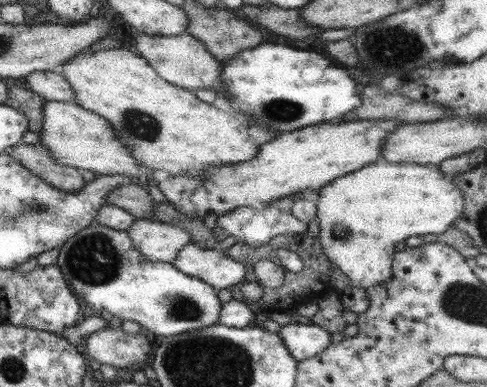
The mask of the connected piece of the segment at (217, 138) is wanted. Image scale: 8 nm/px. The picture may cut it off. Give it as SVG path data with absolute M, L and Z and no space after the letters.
M129 49L84 51L65 65L61 65L59 71L75 89L77 104L109 120L119 141L129 147L131 157L139 165L145 166L145 169L163 170L172 176L179 176L181 172L189 176L202 176L207 166L247 162L258 152L258 145L247 134L248 126L241 116L233 114L219 104L203 103L197 100L194 93L163 80L143 57Z

